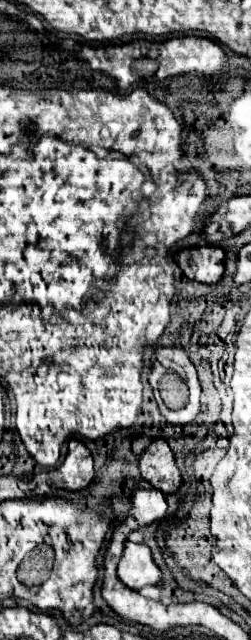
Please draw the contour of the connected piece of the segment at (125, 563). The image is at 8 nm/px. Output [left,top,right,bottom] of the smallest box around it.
[118,541,162,589]

